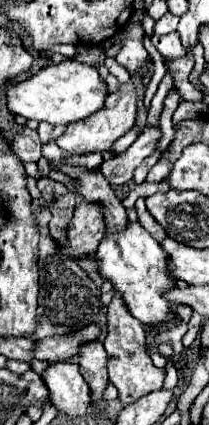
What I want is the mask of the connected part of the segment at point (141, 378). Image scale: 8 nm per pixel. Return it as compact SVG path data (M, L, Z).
M114 292L112 302L108 304L108 336L104 342L104 348L108 352L108 374L110 374L110 382L118 388L120 392L120 400L124 404L132 404L138 398L160 390L164 384L164 368L156 368L148 356L146 348L146 332L140 320L134 320L134 316L130 316L126 304L122 304L122 296L118 296L118 292Z

